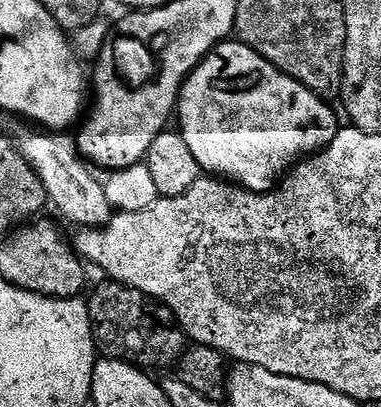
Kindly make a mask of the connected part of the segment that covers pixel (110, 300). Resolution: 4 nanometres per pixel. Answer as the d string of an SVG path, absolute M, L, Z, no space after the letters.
M103 281L89 296L87 307L95 345L104 359L119 359L140 369L174 368L189 346L189 336L174 311L124 283Z

